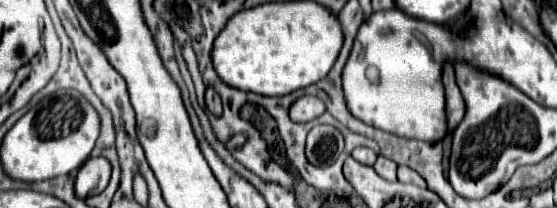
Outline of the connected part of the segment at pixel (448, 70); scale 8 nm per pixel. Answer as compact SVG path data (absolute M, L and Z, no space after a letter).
M450 62L444 64L442 68L442 80L446 86L446 112L448 112L448 130L452 132L464 118L466 106L464 106L464 98L456 86L454 80L454 66Z

